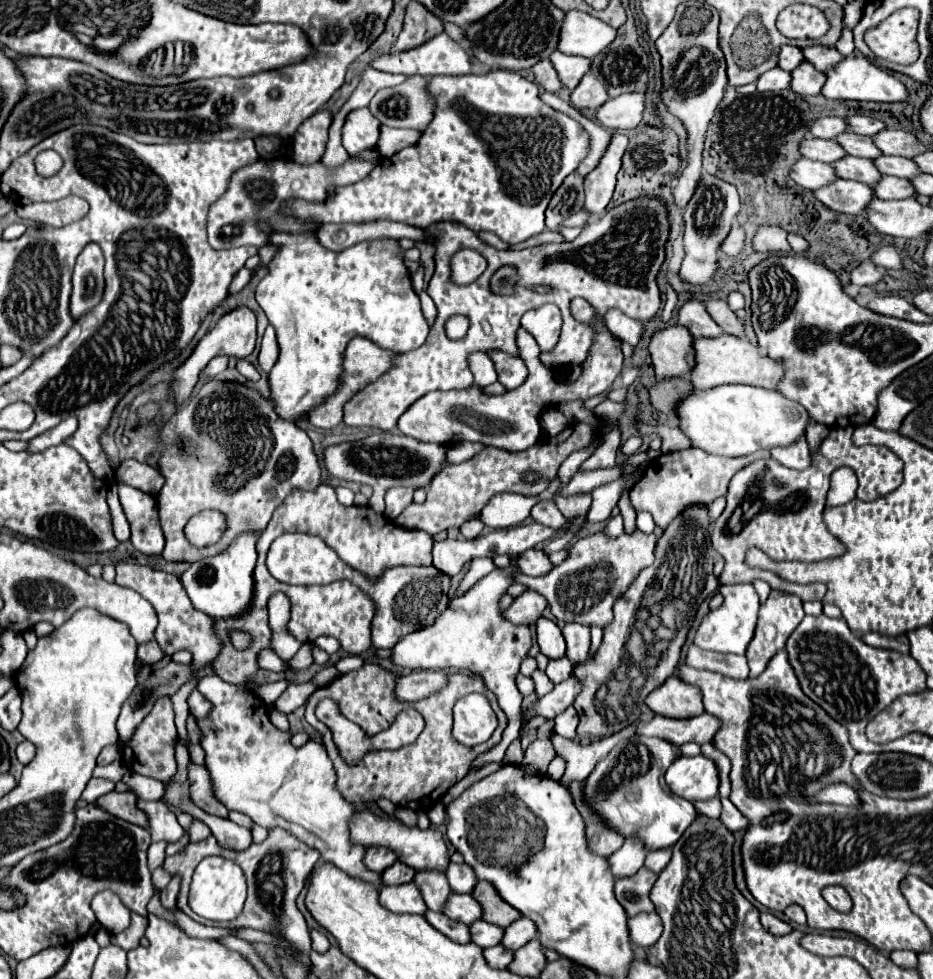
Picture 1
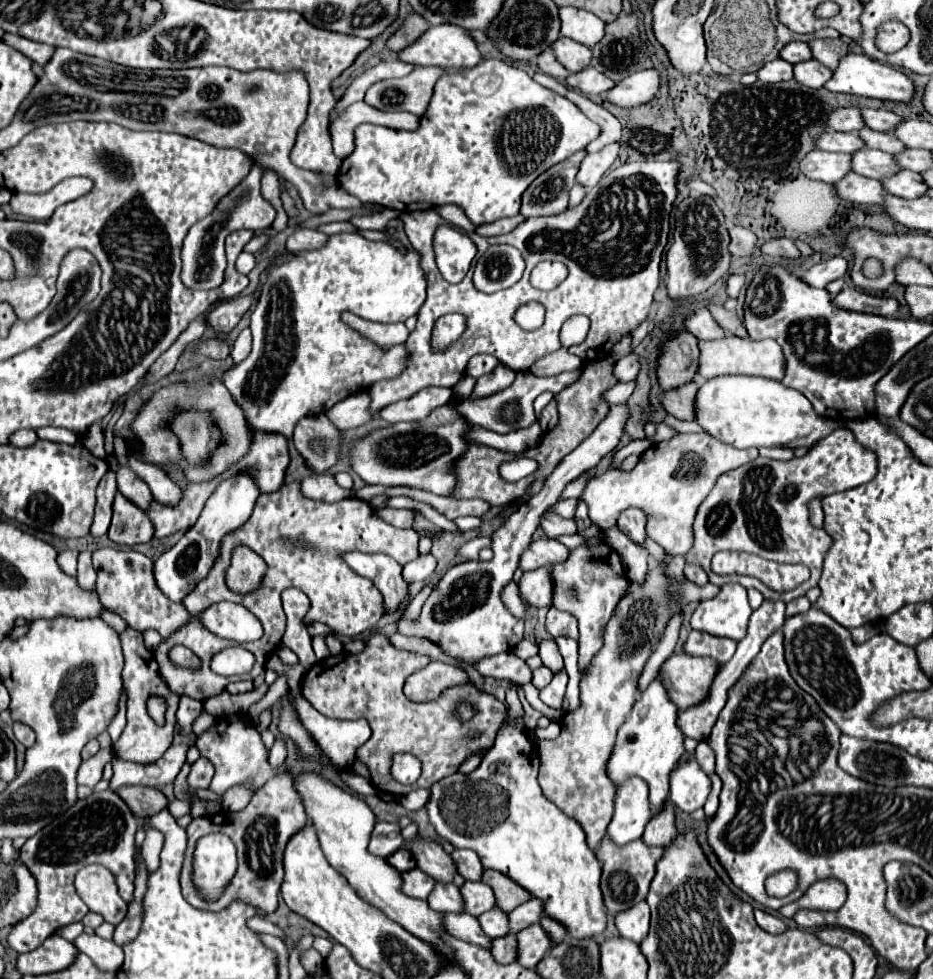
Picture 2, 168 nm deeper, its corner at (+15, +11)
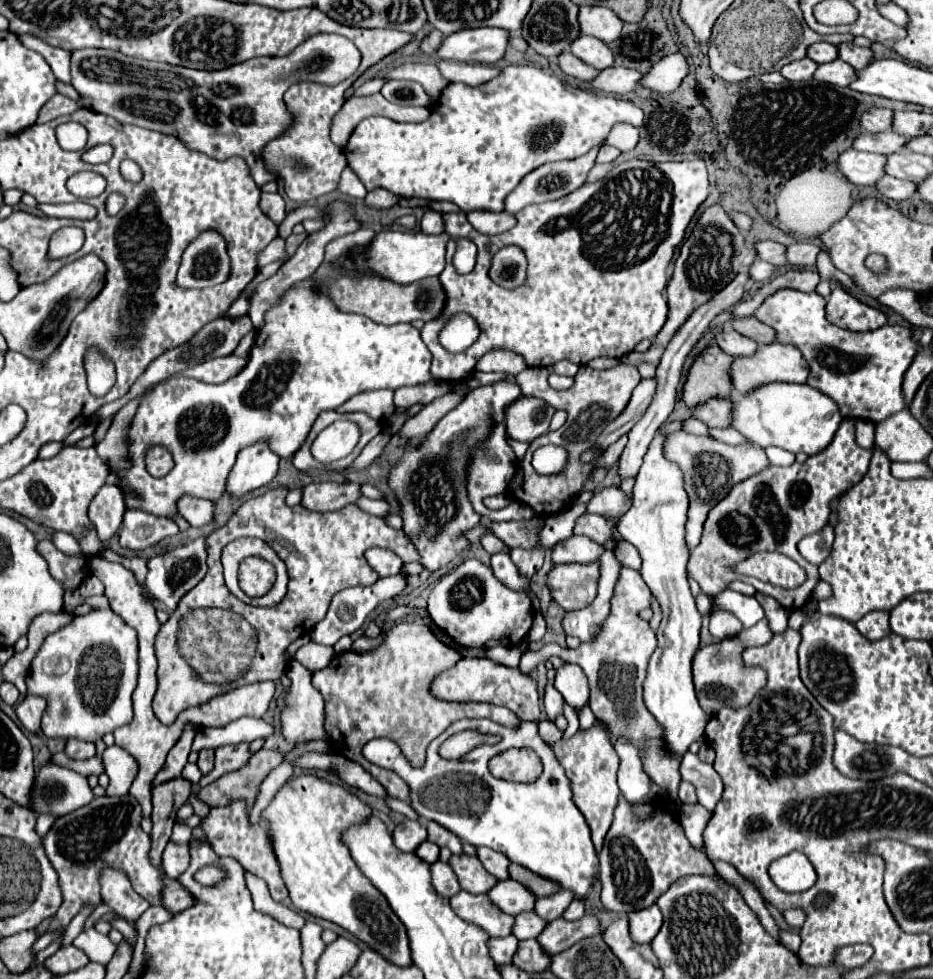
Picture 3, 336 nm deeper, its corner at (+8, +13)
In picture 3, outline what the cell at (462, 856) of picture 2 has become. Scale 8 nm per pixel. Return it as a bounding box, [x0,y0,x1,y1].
[478,847,510,881]

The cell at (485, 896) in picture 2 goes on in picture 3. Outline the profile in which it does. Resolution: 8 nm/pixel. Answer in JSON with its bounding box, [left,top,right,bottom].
[488,881,538,915]

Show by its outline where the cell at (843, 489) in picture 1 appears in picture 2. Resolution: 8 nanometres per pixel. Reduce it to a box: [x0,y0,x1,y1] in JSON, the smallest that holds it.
[809,497,823,527]

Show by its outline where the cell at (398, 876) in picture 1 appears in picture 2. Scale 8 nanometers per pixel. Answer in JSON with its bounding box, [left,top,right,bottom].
[387,849,415,873]

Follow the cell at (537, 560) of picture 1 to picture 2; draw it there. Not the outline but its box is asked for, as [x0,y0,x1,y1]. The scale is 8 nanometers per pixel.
[519,539,569,571]

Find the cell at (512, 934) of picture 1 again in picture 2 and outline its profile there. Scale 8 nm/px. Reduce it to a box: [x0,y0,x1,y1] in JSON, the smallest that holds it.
[509,899,541,935]

